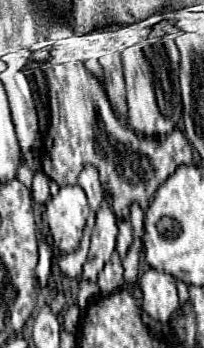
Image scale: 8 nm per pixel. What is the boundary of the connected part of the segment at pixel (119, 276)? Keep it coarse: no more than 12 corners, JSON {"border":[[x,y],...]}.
{"border":[[113,252],[97,284],[102,297],[119,292],[123,284],[121,258]]}

